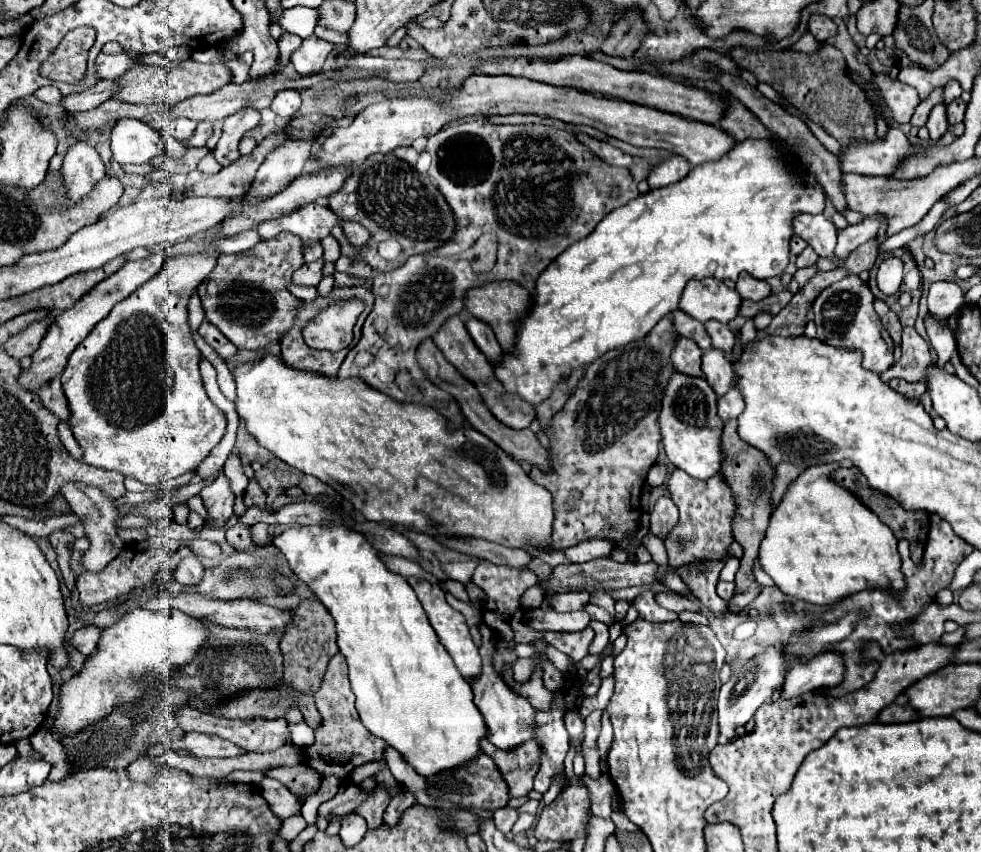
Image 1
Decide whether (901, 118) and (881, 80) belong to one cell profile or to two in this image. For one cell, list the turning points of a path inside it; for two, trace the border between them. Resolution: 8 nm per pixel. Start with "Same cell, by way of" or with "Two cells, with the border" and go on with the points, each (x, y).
Same cell, by way of (888, 99)

